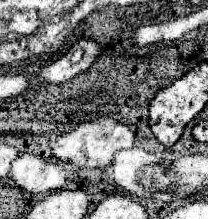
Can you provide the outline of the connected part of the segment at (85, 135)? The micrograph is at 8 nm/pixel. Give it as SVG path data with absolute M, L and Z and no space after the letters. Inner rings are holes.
M99 118L99 120L83 122L77 128L73 128L71 132L59 136L59 140L53 144L51 156L69 160L69 162L73 162L77 166L85 166L85 168L101 168L101 166L111 166L113 154L117 150L133 148L133 144L135 144L135 132L129 126L115 122L111 118Z

